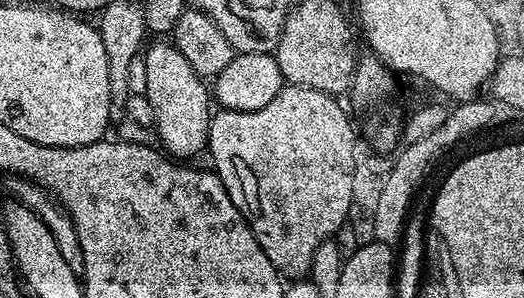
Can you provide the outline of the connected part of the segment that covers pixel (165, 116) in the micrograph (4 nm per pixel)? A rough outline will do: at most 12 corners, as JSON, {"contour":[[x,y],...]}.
{"contour":[[175,43],[142,52],[142,91],[169,157],[208,147],[210,88]]}

